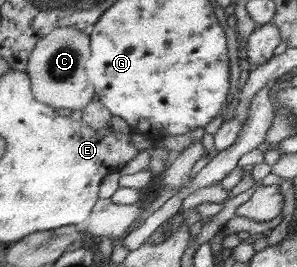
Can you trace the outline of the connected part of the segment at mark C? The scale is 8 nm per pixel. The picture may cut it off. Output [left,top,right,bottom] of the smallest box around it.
[28,28,96,111]

